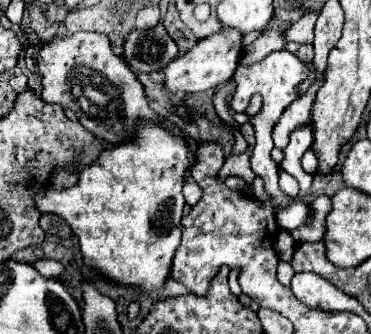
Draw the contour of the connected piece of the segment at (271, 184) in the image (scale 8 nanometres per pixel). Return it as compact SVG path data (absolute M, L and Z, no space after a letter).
M279 50L279 52L271 52L267 58L263 58L261 62L255 62L255 64L249 64L249 66L243 66L239 64L237 72L235 72L235 82L237 82L237 88L235 88L235 94L229 102L231 110L233 112L245 112L247 106L249 106L249 100L253 94L261 94L263 96L263 108L259 114L255 114L251 118L251 124L255 126L255 148L251 152L251 170L263 178L265 182L265 192L267 192L267 200L265 204L271 204L273 212L277 214L281 208L287 208L293 200L289 196L285 196L285 192L277 186L277 178L279 178L279 170L277 170L277 164L271 160L271 150L273 150L273 138L271 138L271 130L275 126L275 122L279 120L279 116L283 114L283 110L293 104L301 94L299 94L299 84L303 80L307 80L311 74L315 74L315 66L309 64L309 62L303 62L301 58L297 58L295 54L289 54L287 50Z

